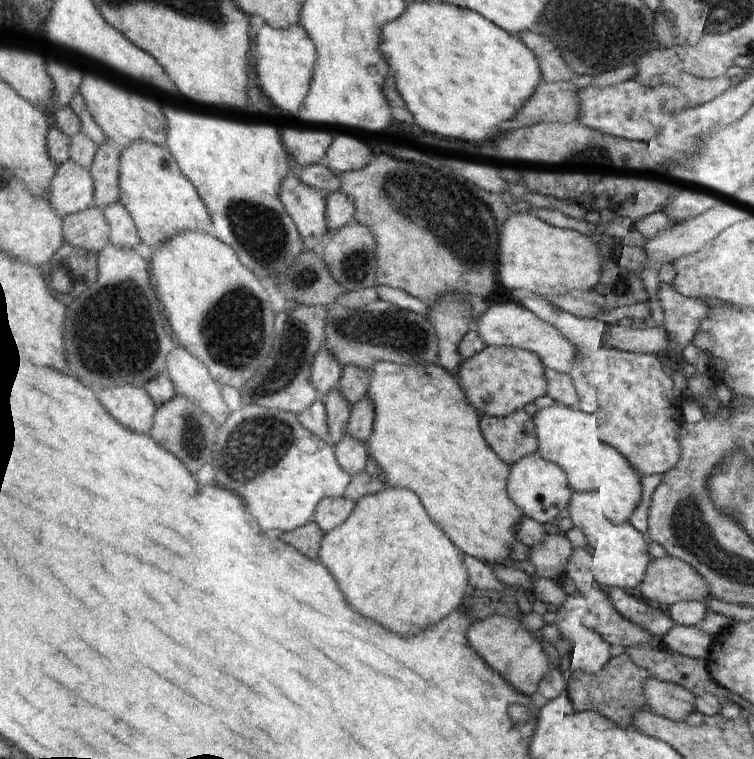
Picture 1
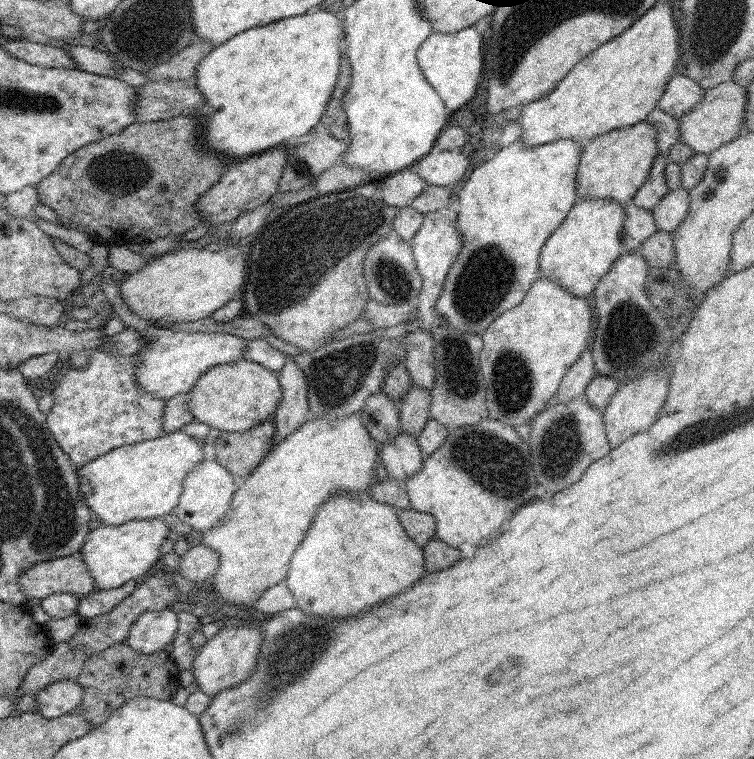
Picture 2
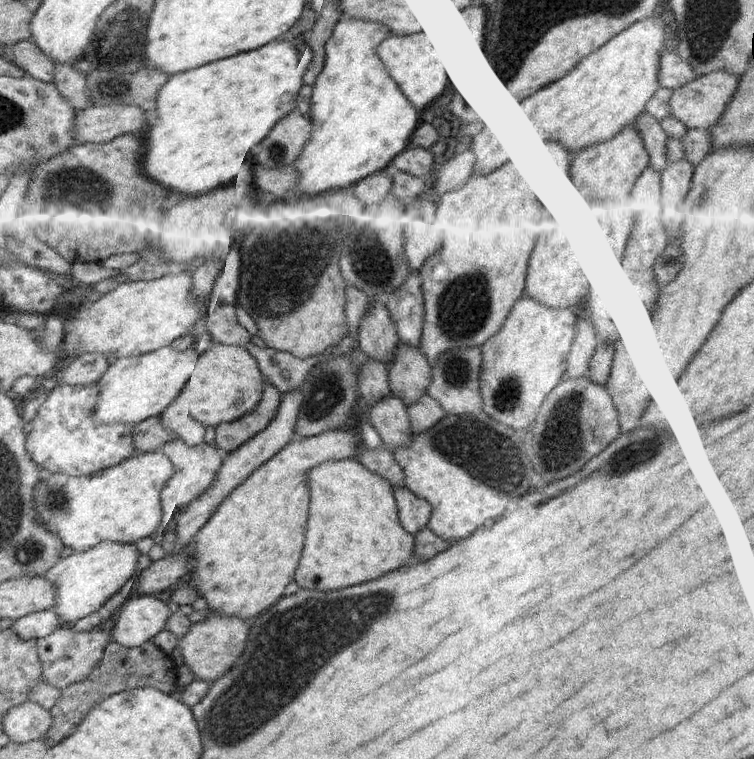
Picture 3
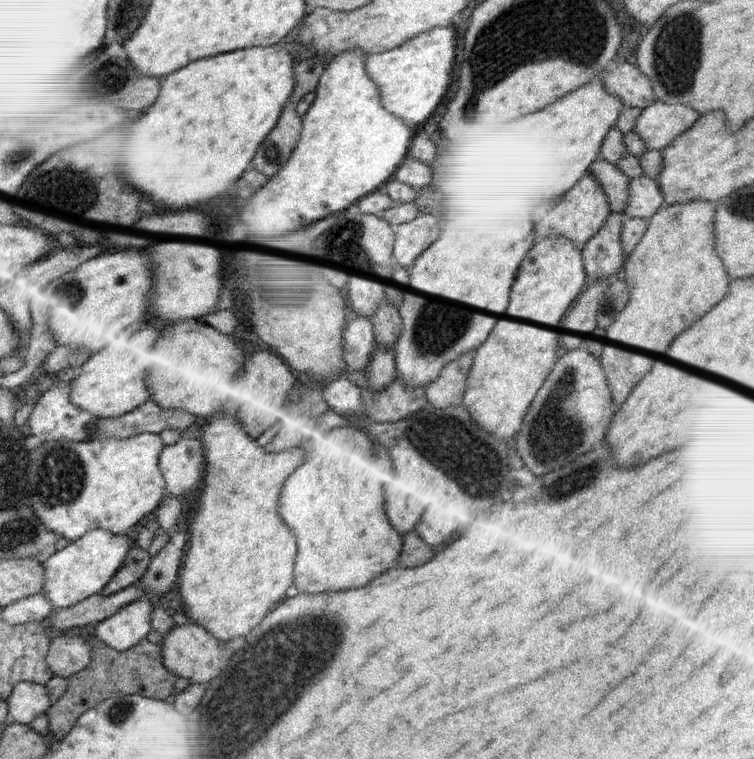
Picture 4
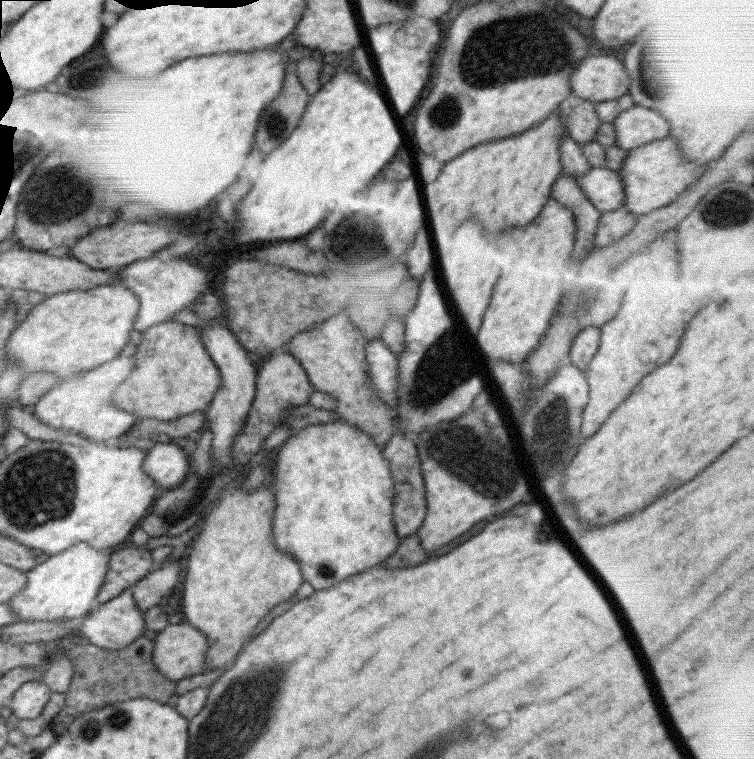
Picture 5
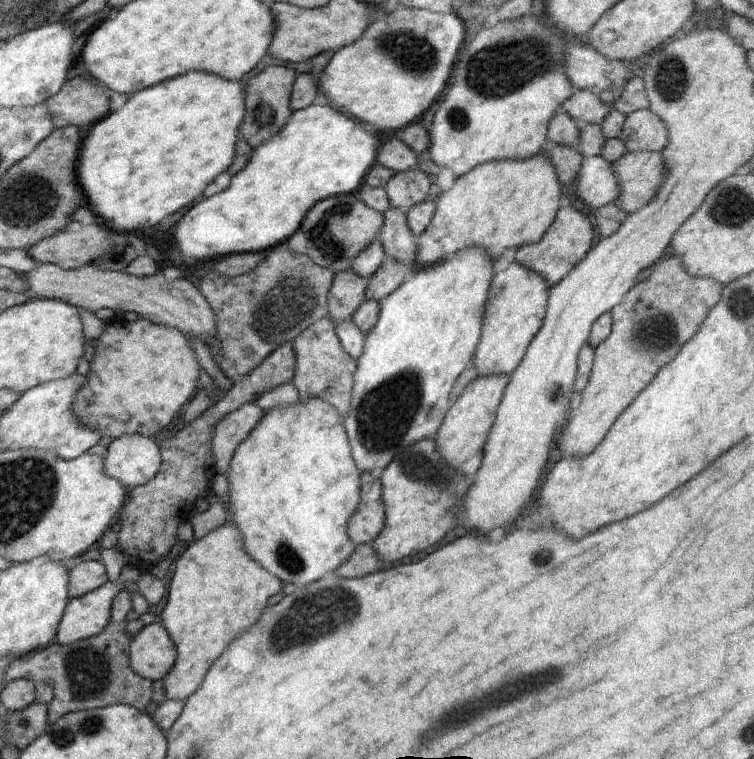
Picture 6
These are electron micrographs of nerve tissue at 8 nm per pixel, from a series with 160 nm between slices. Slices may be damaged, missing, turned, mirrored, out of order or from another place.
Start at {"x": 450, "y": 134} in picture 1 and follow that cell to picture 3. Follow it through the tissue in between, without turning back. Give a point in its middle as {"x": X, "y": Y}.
{"x": 212, "y": 123}

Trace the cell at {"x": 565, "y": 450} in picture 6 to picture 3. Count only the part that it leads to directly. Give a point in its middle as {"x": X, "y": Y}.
{"x": 723, "y": 247}

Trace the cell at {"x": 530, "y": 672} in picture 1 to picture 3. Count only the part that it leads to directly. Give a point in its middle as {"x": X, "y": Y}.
{"x": 211, "y": 647}

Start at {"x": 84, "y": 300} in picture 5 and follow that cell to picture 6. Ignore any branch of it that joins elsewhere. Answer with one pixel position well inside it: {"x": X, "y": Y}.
{"x": 41, "y": 341}

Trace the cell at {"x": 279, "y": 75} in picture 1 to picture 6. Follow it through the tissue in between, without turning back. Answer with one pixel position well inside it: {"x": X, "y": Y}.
{"x": 400, "y": 66}

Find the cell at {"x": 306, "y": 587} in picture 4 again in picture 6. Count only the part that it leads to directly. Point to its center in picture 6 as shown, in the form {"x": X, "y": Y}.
{"x": 293, "y": 487}

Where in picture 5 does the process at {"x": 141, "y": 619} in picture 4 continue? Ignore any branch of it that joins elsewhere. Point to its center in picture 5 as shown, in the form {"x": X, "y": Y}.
{"x": 115, "y": 626}

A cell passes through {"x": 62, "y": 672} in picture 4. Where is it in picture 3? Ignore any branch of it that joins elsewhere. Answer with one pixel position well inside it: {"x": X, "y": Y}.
{"x": 67, "y": 657}

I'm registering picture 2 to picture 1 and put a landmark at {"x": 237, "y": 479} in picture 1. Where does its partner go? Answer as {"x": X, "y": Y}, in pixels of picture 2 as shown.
{"x": 520, "y": 500}

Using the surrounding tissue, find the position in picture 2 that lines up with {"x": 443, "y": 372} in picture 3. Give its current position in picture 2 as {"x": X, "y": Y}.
{"x": 440, "y": 380}

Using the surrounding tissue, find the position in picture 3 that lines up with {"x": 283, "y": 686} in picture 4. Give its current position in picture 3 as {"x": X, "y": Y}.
{"x": 283, "y": 678}

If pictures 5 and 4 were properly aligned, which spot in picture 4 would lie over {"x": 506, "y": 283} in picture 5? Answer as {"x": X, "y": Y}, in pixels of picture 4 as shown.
{"x": 509, "y": 283}

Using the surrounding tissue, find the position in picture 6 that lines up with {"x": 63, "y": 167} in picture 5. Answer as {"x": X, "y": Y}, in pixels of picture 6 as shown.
{"x": 50, "y": 169}

